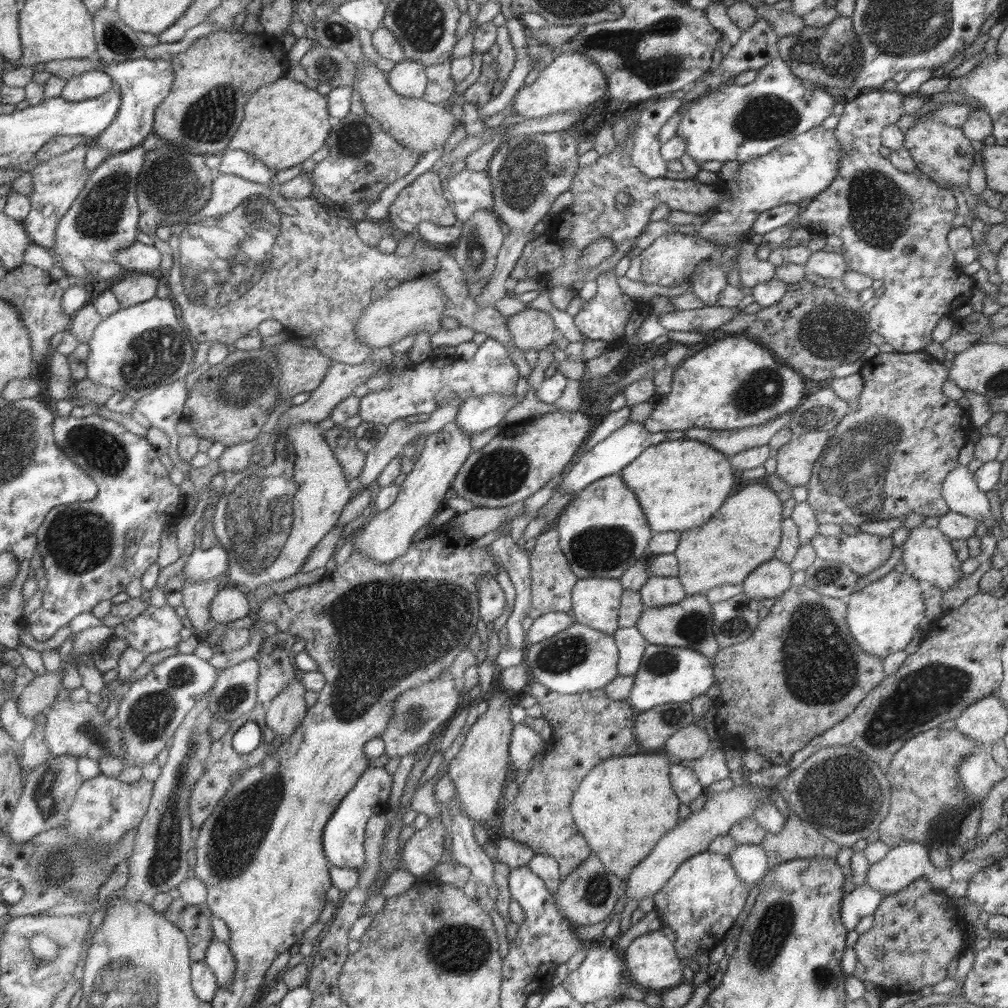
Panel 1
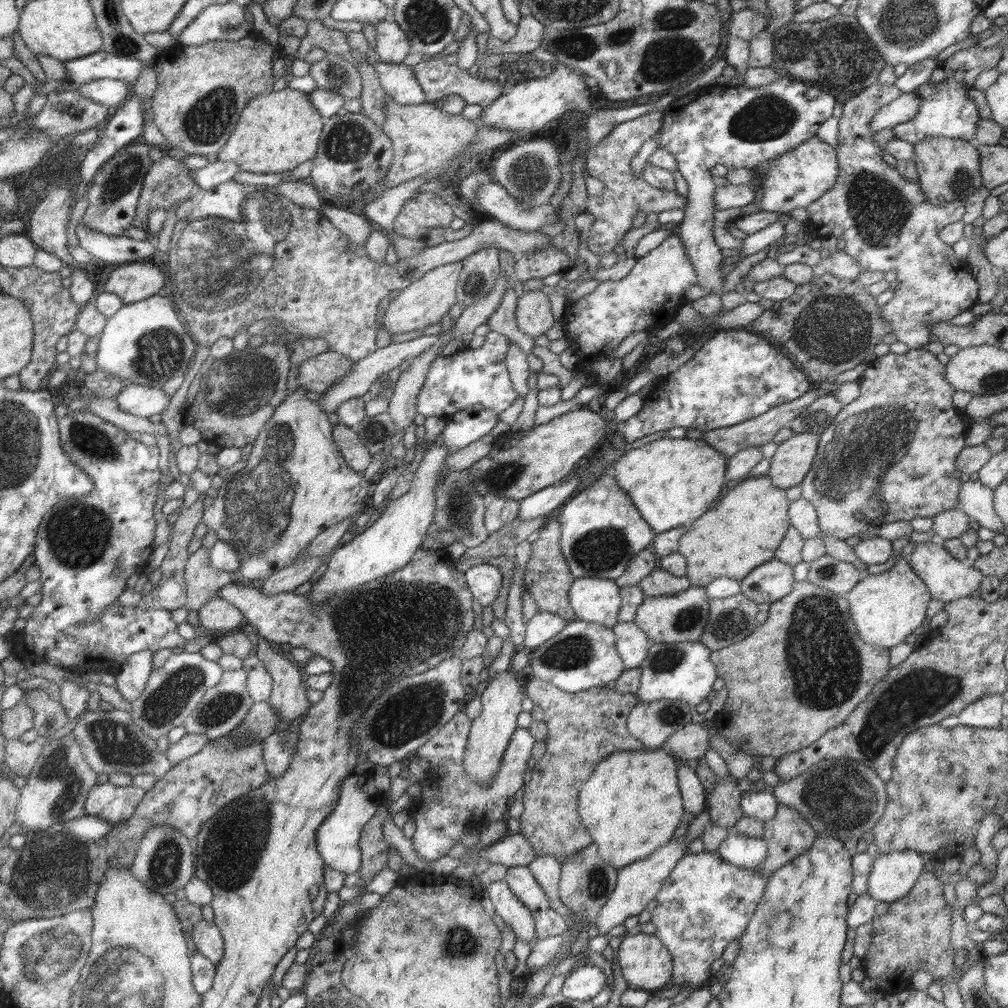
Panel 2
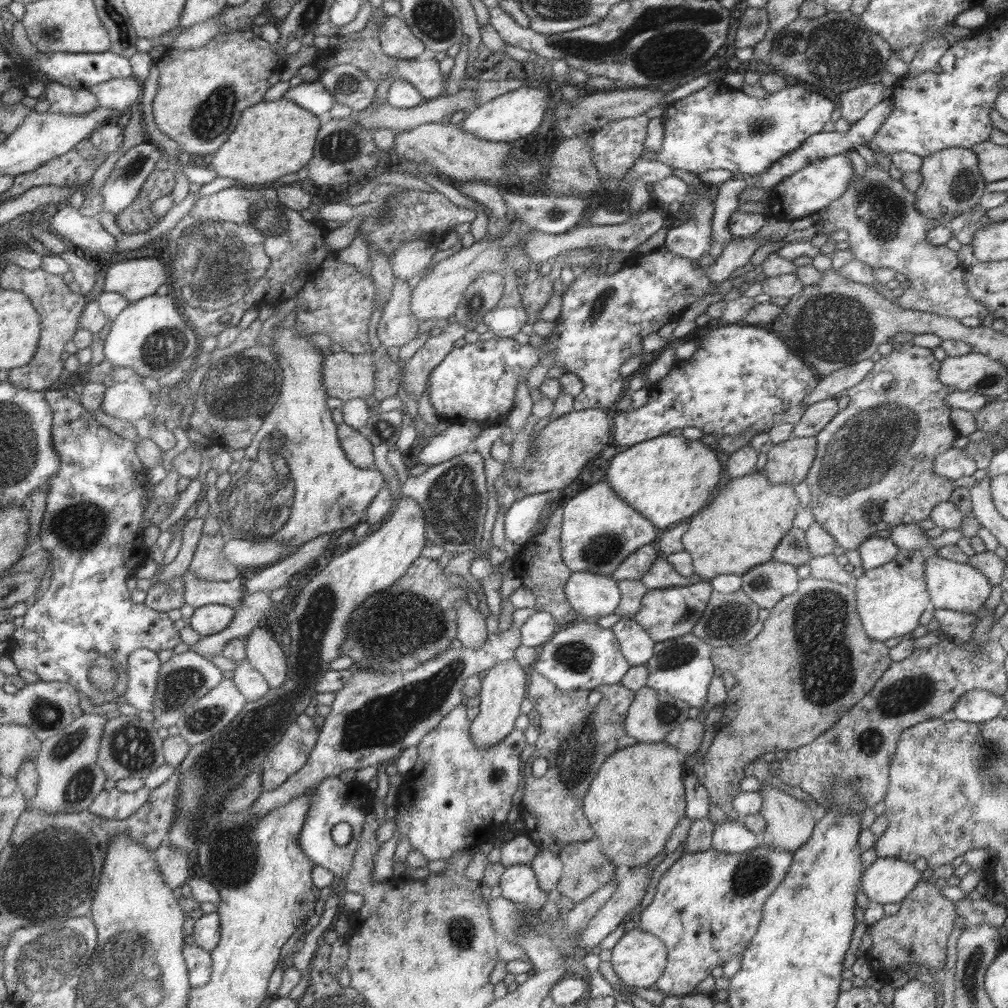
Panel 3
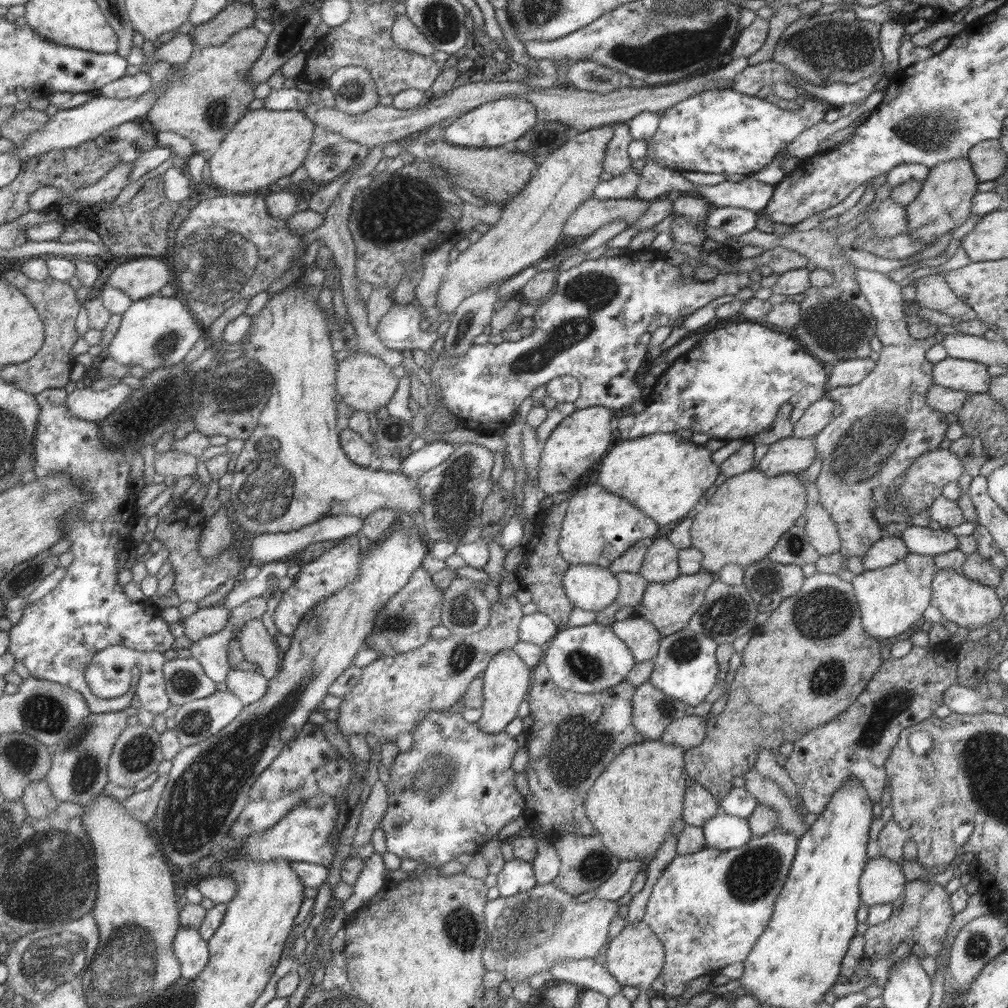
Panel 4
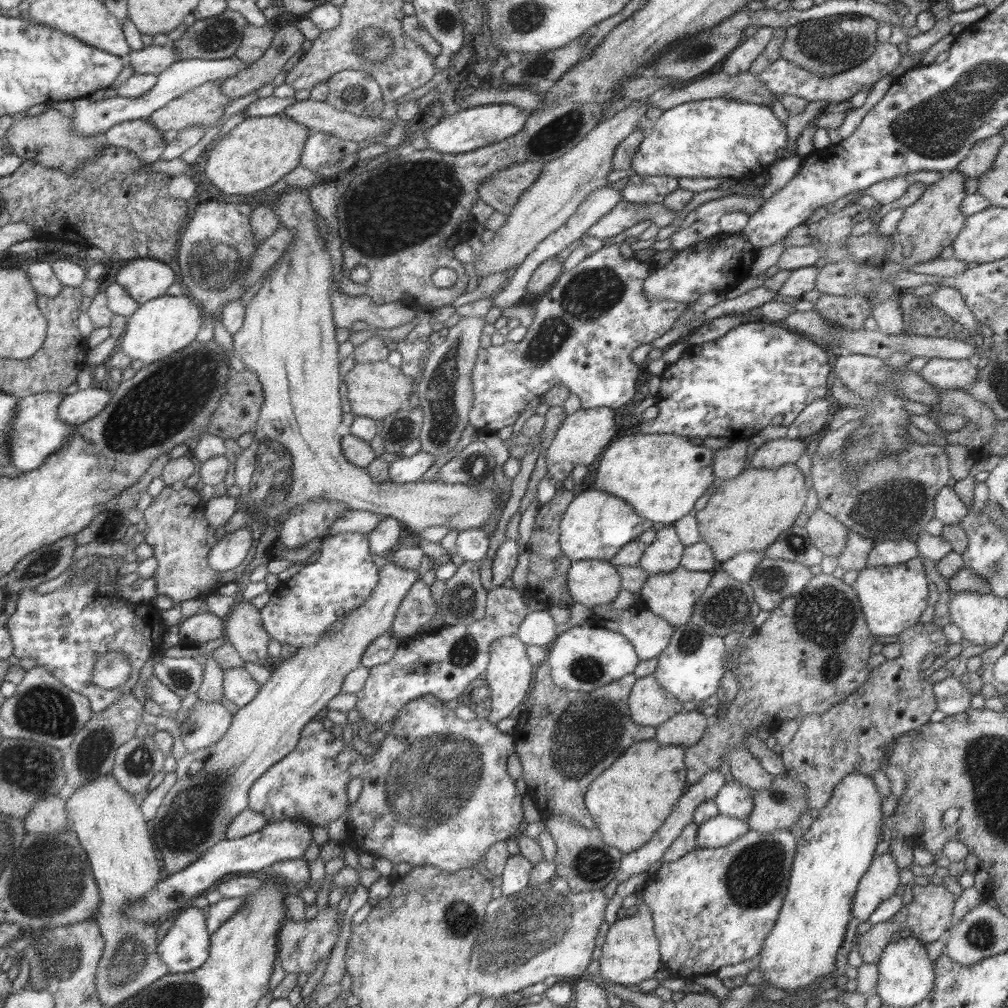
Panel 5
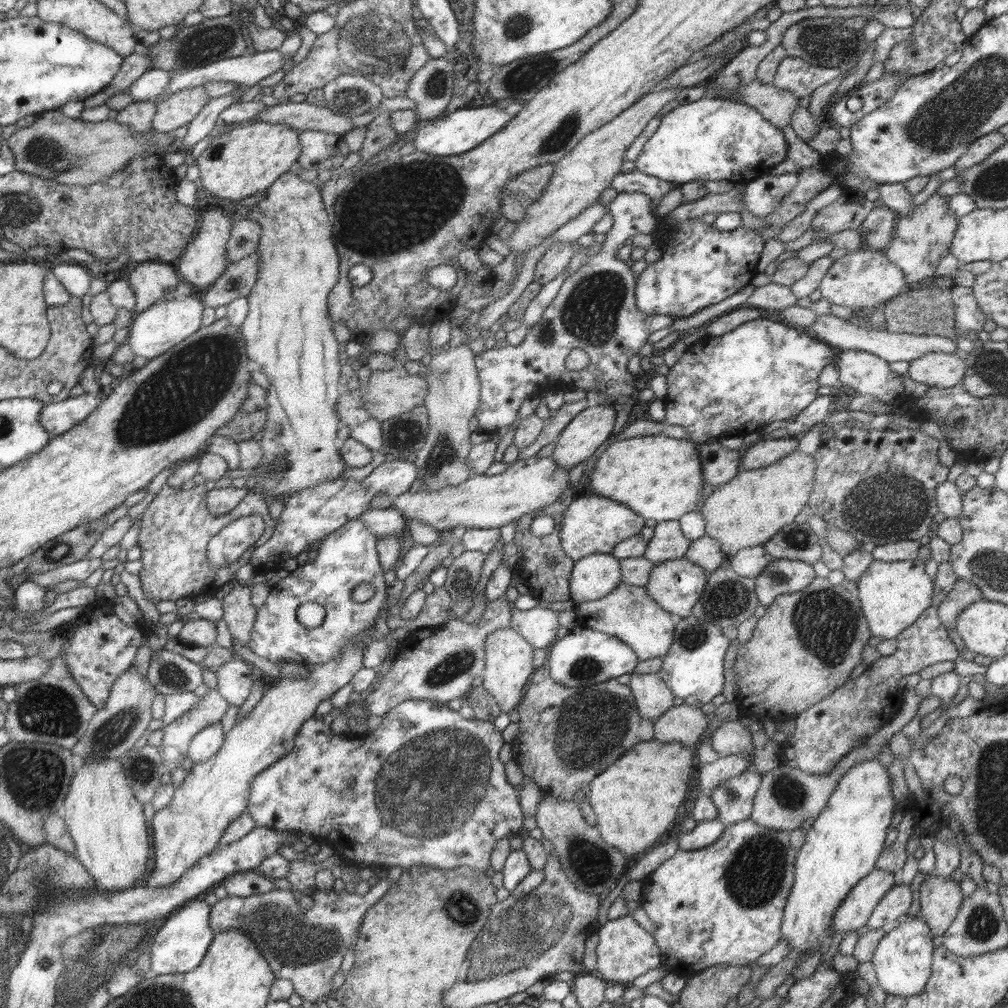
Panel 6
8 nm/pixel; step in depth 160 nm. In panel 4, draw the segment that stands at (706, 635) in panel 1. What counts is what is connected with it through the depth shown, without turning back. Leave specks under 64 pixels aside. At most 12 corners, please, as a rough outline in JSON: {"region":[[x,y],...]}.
{"region":[[715,574],[648,583],[634,614],[662,637],[689,626]]}

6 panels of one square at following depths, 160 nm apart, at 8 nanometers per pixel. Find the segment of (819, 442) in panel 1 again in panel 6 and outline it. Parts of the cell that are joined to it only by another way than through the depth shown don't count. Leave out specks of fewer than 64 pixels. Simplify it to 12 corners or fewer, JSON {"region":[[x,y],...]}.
{"region":[[761,437],[743,454],[738,470],[771,466],[793,452],[797,439]]}

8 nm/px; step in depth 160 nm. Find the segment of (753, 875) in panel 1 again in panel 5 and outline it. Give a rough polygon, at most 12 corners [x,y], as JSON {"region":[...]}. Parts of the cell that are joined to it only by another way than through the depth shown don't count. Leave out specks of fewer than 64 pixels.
{"region":[[717,814],[698,825],[697,848],[735,842],[747,822]]}

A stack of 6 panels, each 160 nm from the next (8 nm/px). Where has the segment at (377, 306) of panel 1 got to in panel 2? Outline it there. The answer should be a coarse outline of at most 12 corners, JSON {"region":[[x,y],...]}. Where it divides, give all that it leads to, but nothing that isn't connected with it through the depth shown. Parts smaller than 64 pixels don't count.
{"region":[[462,260],[436,266],[389,302],[391,334],[439,323],[455,304]]}

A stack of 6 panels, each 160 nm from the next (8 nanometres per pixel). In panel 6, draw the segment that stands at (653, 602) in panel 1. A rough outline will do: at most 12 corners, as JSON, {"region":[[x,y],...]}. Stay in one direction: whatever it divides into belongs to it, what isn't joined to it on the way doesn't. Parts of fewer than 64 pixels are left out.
{"region":[[678,520],[656,522],[643,556],[654,565],[684,556]]}

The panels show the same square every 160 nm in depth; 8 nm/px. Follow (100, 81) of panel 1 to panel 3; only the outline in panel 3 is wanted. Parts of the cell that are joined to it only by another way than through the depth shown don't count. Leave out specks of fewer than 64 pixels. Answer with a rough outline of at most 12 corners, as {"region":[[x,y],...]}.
{"region":[[134,76],[88,89],[99,106],[121,112],[137,105],[142,85]]}

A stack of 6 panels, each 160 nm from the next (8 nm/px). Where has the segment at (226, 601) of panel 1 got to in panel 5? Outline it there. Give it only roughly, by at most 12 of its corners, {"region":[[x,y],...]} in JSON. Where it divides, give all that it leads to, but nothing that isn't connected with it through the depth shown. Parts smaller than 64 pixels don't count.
{"region":[[203,610],[178,625],[181,646],[224,634],[224,619]]}

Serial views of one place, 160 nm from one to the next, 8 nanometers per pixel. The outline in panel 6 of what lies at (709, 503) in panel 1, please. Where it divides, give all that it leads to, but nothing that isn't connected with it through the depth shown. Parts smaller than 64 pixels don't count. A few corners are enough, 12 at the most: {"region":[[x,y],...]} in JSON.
{"region":[[616,441],[593,494],[641,518],[678,520],[700,504],[693,441]]}

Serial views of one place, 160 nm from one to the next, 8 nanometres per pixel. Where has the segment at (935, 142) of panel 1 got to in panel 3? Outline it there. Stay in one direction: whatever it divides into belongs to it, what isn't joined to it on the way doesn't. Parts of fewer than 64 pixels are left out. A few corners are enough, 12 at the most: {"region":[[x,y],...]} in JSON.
{"region":[[971,149],[922,158],[914,207],[925,218],[978,204],[984,180]]}

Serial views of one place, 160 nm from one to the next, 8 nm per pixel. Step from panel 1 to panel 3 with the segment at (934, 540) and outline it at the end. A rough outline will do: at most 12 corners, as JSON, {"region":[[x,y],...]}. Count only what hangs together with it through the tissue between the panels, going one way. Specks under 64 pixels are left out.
{"region":[[928,553],[934,609],[982,611],[992,585],[968,564]]}

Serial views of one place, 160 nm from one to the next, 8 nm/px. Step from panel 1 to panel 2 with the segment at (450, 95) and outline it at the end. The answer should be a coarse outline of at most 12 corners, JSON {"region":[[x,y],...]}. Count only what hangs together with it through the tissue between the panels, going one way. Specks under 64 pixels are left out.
{"region":[[443,58],[410,69],[427,103],[457,94],[485,107],[501,94],[498,81],[475,78]]}

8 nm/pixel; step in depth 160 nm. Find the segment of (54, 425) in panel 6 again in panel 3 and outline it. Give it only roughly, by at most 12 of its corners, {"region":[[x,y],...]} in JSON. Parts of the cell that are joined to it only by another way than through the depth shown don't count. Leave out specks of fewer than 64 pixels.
{"region":[[139,380],[106,388],[100,409],[134,422],[154,408]]}

